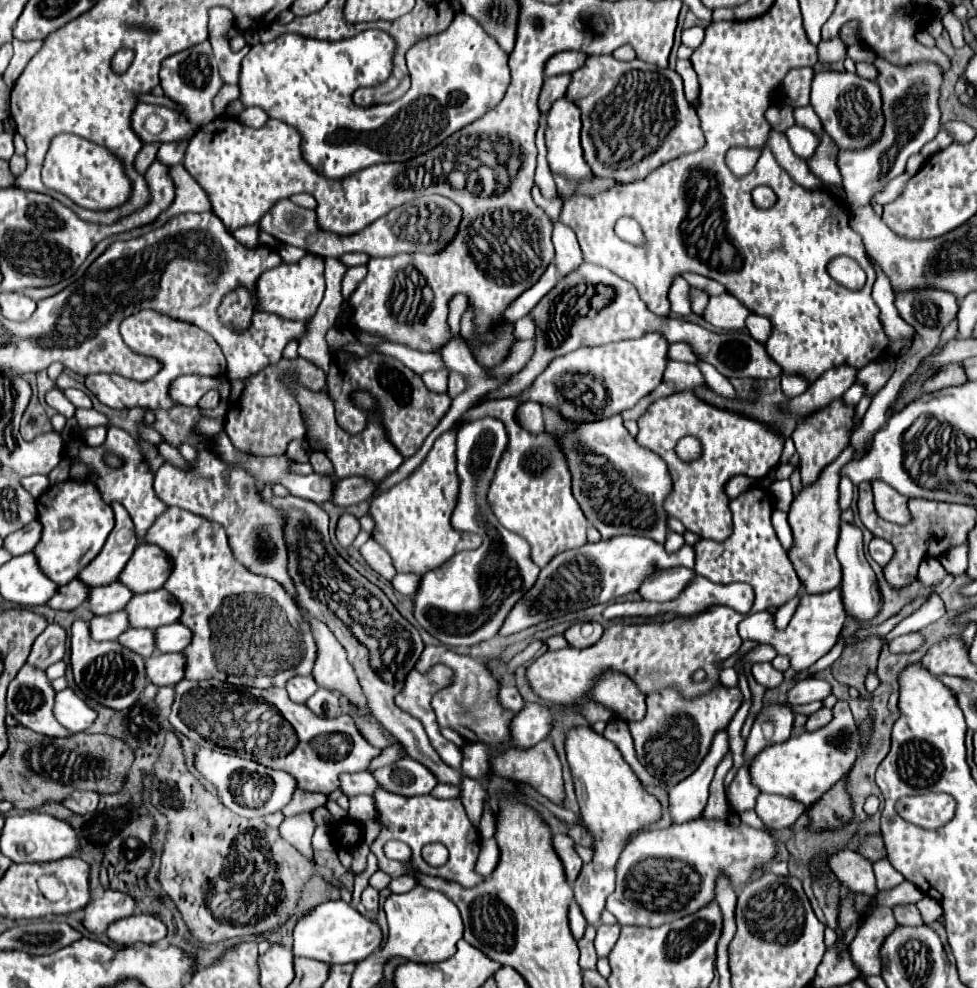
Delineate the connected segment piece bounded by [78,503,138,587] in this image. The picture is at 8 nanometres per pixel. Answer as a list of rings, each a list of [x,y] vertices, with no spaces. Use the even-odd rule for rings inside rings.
[[[114,503],[112,509],[116,515],[116,525],[114,531],[110,533],[110,539],[106,541],[106,547],[102,547],[102,555],[98,555],[98,559],[94,559],[94,563],[90,563],[90,567],[86,567],[82,575],[78,575],[90,587],[114,583],[122,569],[126,567],[138,543],[134,523],[128,511],[120,503]]]

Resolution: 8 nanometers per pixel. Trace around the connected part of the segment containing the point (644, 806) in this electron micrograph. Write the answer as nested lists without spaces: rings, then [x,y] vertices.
[[[590,727],[570,729],[564,739],[564,751],[572,771],[574,789],[580,803],[580,815],[586,823],[586,829],[596,839],[594,859],[592,863],[582,867],[574,885],[574,897],[586,923],[598,927],[604,901],[614,891],[614,865],[618,861],[618,855],[626,845],[630,833],[660,819],[660,803],[656,797],[646,793],[640,779],[622,759],[618,747],[610,743],[604,735],[596,733],[594,729]]]

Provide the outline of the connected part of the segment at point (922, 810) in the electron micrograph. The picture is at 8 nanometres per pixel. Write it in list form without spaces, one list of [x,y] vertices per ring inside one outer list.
[[[928,793],[902,797],[896,803],[896,813],[908,823],[922,829],[938,829],[954,817],[954,799],[946,793]]]

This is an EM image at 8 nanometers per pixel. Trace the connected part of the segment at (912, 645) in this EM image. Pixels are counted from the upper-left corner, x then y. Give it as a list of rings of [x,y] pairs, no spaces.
[[[920,631],[900,635],[890,641],[890,653],[912,653],[924,645],[924,635]]]

